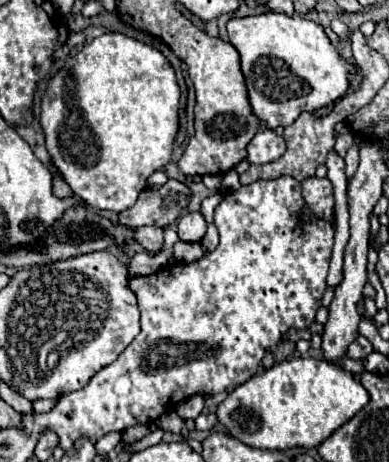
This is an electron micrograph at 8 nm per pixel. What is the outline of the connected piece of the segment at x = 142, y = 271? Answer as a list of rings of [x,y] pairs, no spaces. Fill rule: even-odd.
[[[164,229],[164,247],[160,253],[136,253],[130,261],[128,261],[128,269],[130,275],[150,275],[154,271],[160,271],[162,267],[168,265],[168,259],[172,257],[172,245],[178,241],[176,231]]]

